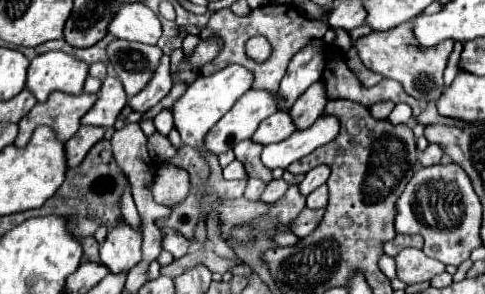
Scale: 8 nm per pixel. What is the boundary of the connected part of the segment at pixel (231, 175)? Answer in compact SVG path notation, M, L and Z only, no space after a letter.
M233 160L227 168L223 168L223 176L225 176L225 180L235 180L235 178L247 178L247 174L245 174L245 170L241 168L243 164L241 162L237 162L237 160Z

